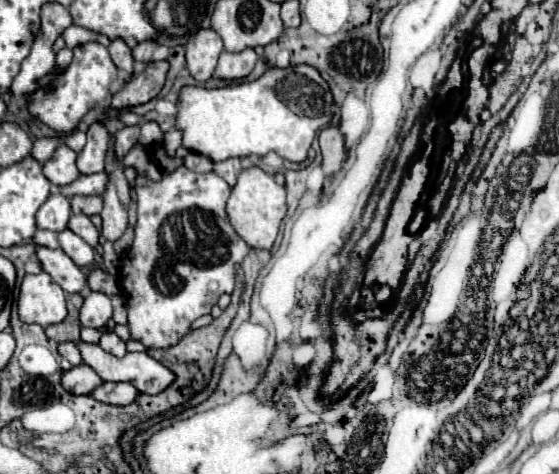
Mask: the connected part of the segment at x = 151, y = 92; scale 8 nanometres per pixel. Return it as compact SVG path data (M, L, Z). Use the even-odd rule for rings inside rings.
M161 60L161 62L149 62L149 66L145 68L143 74L137 74L133 80L129 80L123 90L119 90L113 96L111 106L113 108L125 108L125 106L137 106L137 104L145 104L151 98L155 98L161 90L161 86L165 84L165 76L169 70L169 62Z

